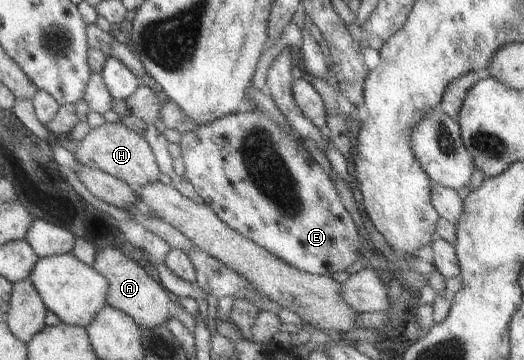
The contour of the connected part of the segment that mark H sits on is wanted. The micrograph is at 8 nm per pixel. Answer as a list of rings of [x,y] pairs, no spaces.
[[[105,121],[102,126],[90,129],[72,153],[80,164],[108,173],[133,188],[156,182],[161,174],[152,149],[144,136],[130,130],[122,121],[116,123]]]

